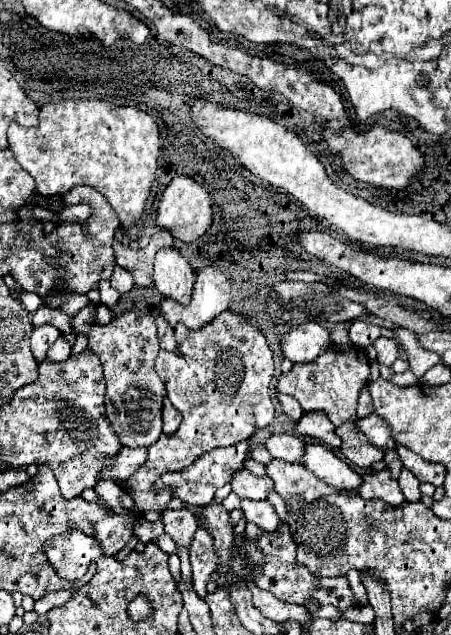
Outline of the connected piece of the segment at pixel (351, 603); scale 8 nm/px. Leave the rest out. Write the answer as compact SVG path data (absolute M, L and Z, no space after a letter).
M247 523L245 527L245 537L251 539L261 551L263 551L263 567L261 569L255 569L253 571L253 577L255 577L255 585L259 589L265 589L265 591L271 591L277 599L285 601L285 603L297 603L297 605L307 605L311 599L317 601L321 607L323 605L333 605L339 609L339 619L343 617L343 613L349 609L349 607L357 607L359 603L355 601L355 595L349 587L349 581L347 577L325 577L325 579L319 579L315 577L307 567L303 567L295 553L297 553L297 545L291 537L291 531L289 531L289 525L287 523L279 523L279 527L273 531L273 533L265 533L263 529L259 529L257 525L253 523Z

